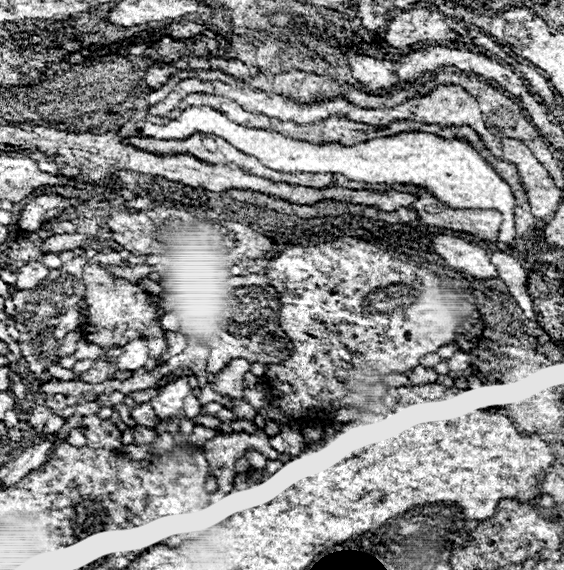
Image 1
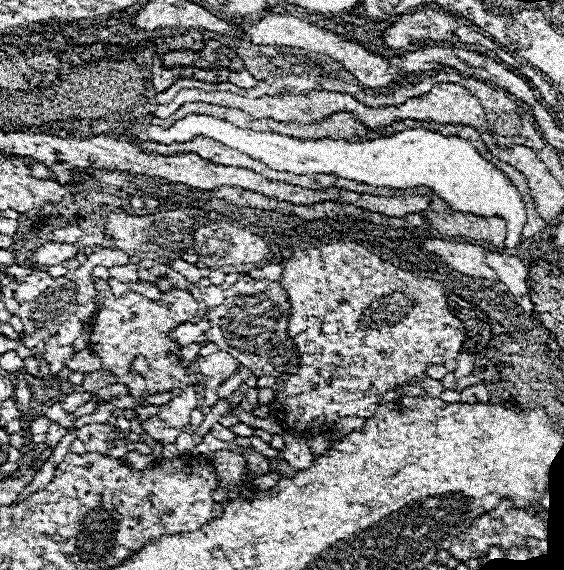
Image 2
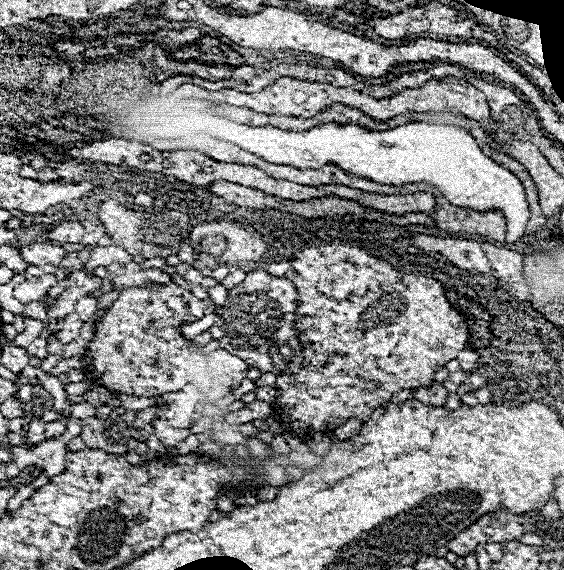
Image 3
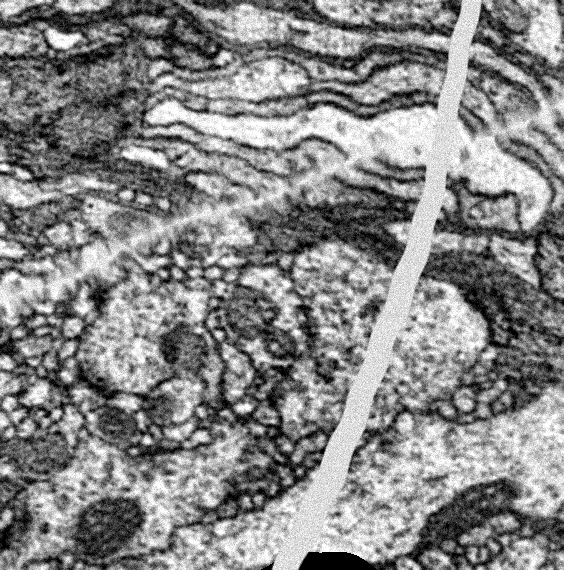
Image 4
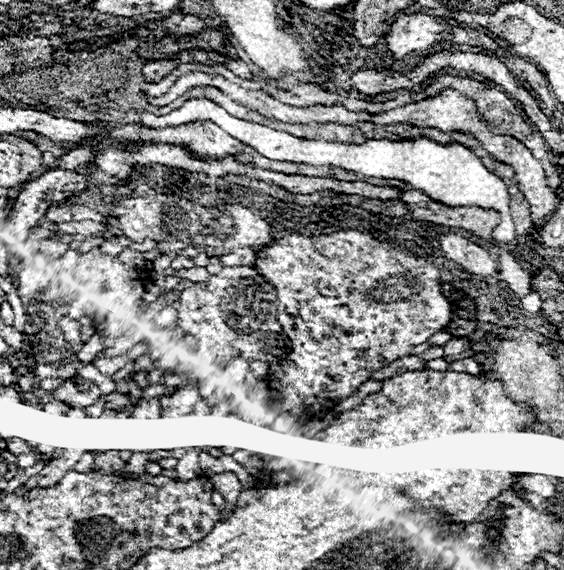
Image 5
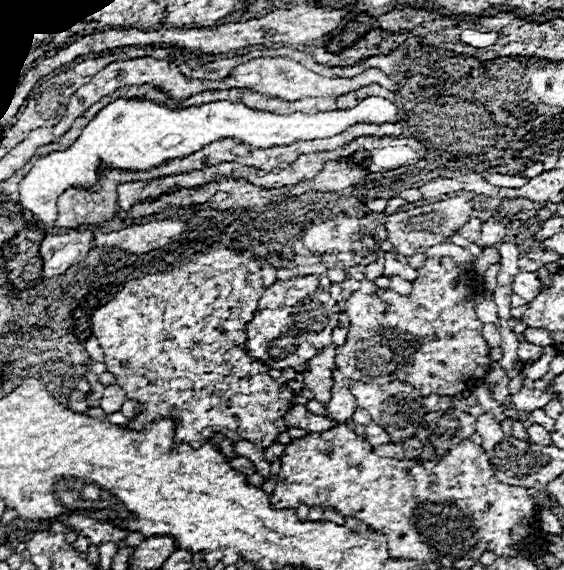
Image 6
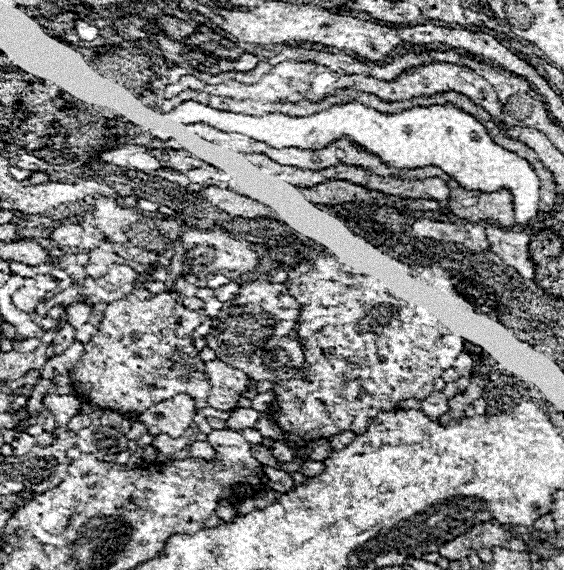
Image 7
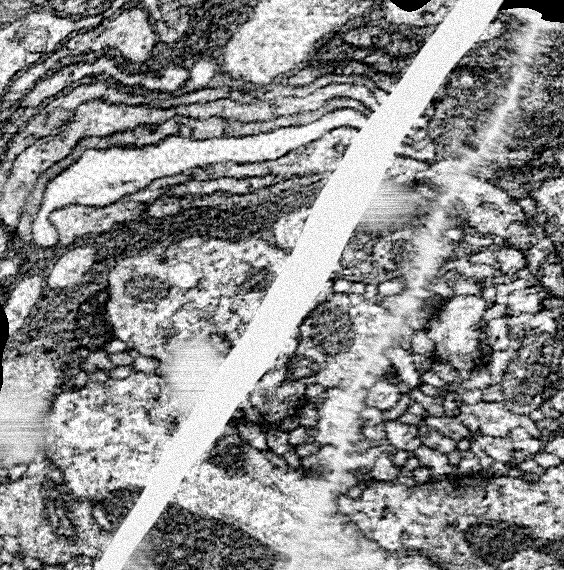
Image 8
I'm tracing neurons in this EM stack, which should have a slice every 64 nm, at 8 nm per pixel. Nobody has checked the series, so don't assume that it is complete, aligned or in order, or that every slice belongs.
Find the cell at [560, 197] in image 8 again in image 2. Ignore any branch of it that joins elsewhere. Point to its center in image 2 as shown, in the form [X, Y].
[3, 180]

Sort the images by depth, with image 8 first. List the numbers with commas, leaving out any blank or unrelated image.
8, 5, 1, 2, 3, 7, 4, 6

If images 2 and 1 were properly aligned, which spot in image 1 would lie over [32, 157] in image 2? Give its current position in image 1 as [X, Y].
[29, 149]

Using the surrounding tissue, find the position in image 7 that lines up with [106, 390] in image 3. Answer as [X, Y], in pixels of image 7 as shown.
[98, 402]

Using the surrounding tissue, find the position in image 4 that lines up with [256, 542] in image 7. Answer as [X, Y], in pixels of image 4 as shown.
[254, 535]

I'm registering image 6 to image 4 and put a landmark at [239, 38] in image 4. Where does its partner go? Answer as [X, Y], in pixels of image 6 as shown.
[304, 40]

